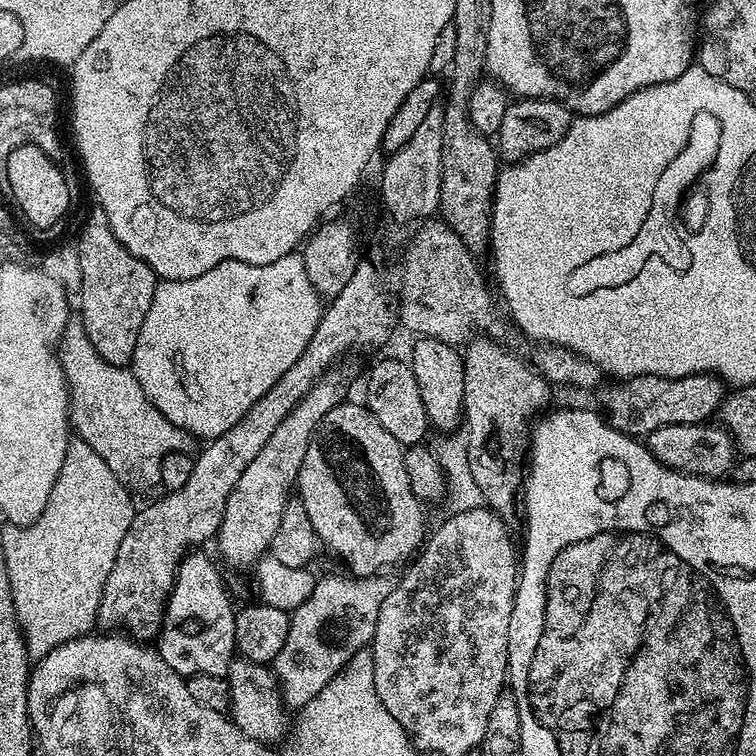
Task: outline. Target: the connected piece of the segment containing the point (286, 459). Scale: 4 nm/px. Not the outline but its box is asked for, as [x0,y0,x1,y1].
[218,370,348,569]

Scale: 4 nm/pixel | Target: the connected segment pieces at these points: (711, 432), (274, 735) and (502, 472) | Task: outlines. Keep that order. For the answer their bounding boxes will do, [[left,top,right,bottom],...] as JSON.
[[646,422,738,480],[226,658,290,745],[462,338,554,522]]

